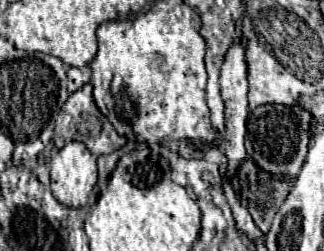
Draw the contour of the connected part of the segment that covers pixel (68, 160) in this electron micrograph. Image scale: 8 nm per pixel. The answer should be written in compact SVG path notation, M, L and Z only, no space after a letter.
M72 141L52 157L50 177L52 193L60 203L82 207L88 203L88 195L98 181L96 157L84 143Z

